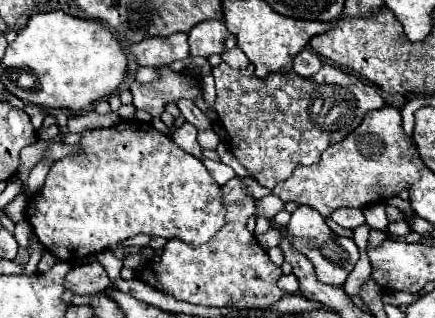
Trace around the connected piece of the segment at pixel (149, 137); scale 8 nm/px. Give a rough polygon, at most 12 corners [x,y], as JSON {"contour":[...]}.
{"contour":[[152,124],[82,132],[26,208],[58,260],[200,246],[220,186]]}

